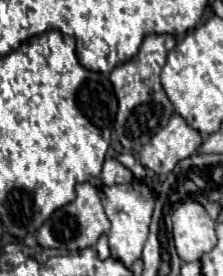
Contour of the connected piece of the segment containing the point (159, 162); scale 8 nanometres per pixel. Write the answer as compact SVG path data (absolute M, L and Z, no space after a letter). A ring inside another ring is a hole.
M173 115L171 121L157 131L147 145L143 145L139 161L153 173L167 175L181 159L193 155L201 143L201 135L189 127L181 115Z

